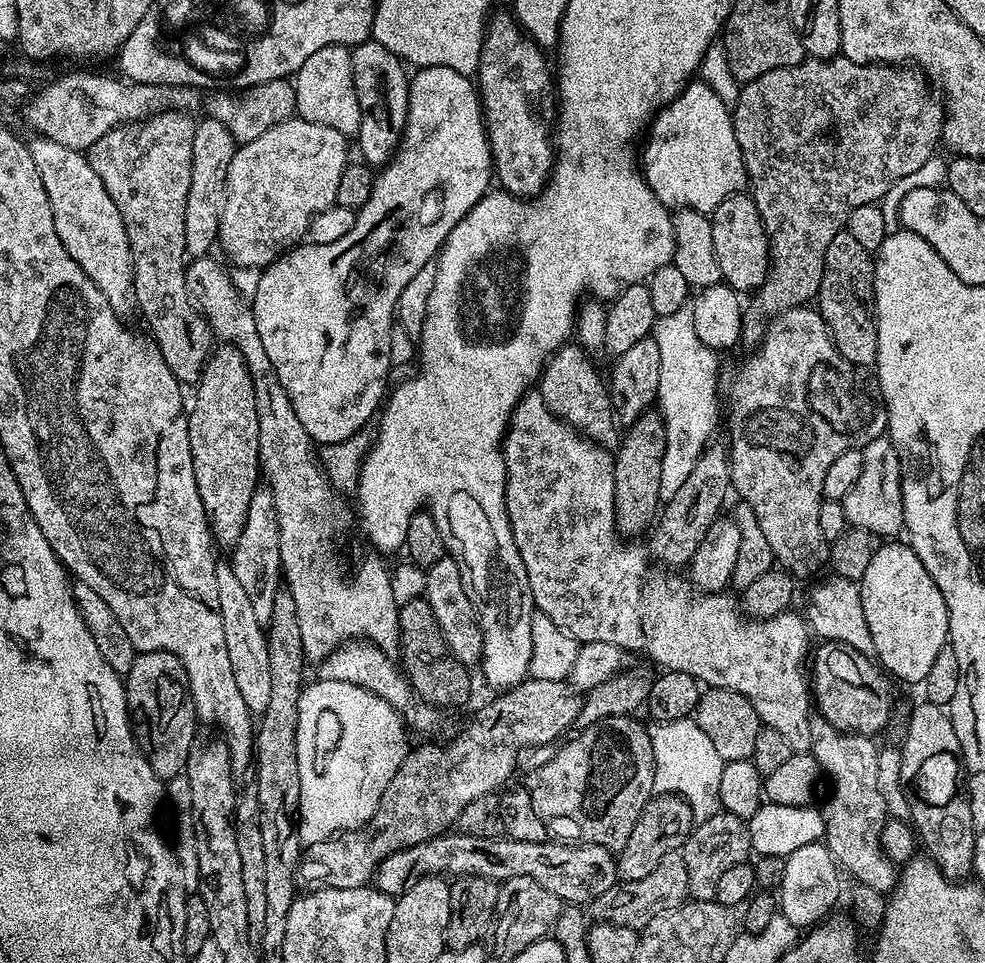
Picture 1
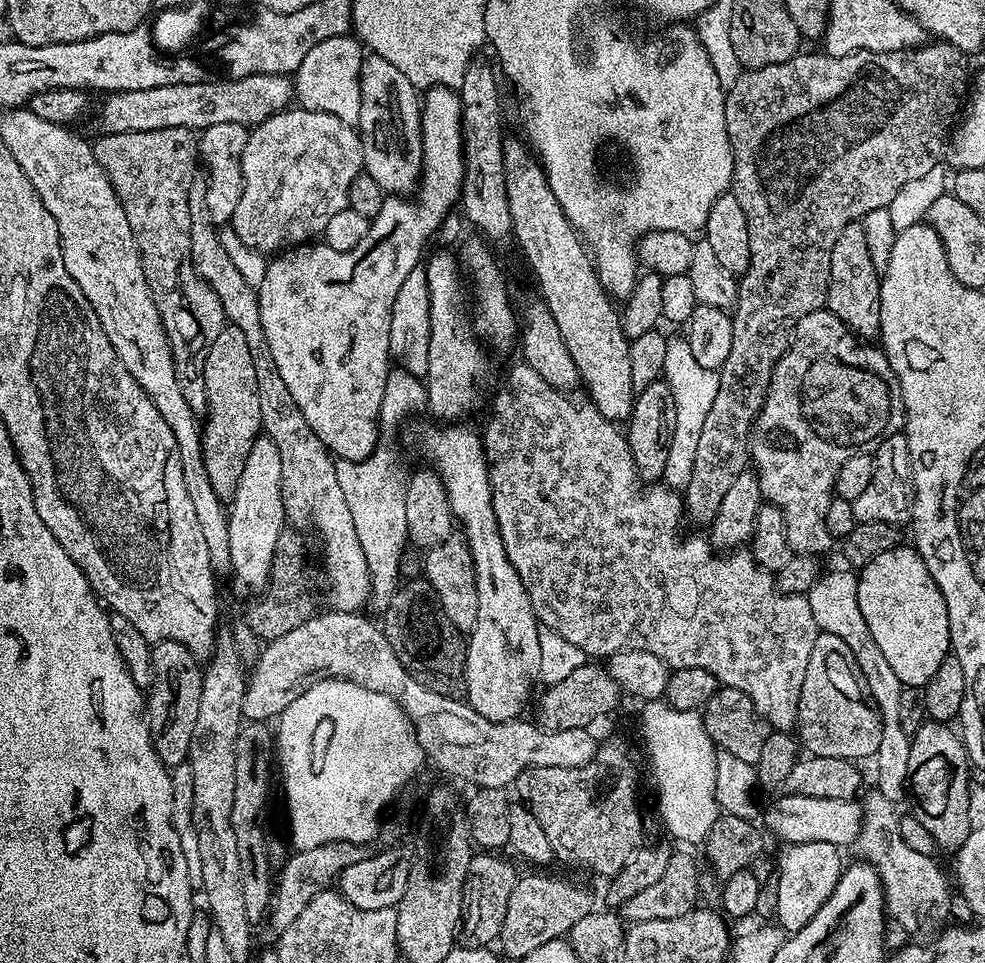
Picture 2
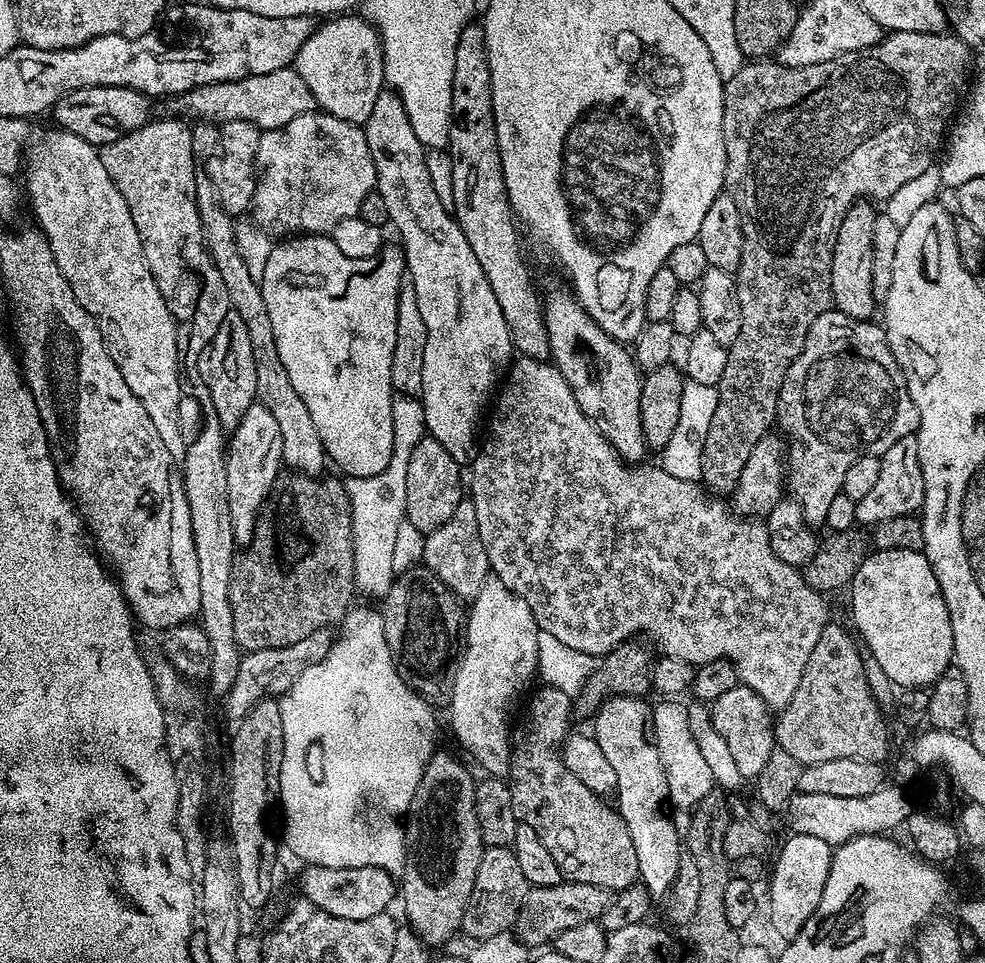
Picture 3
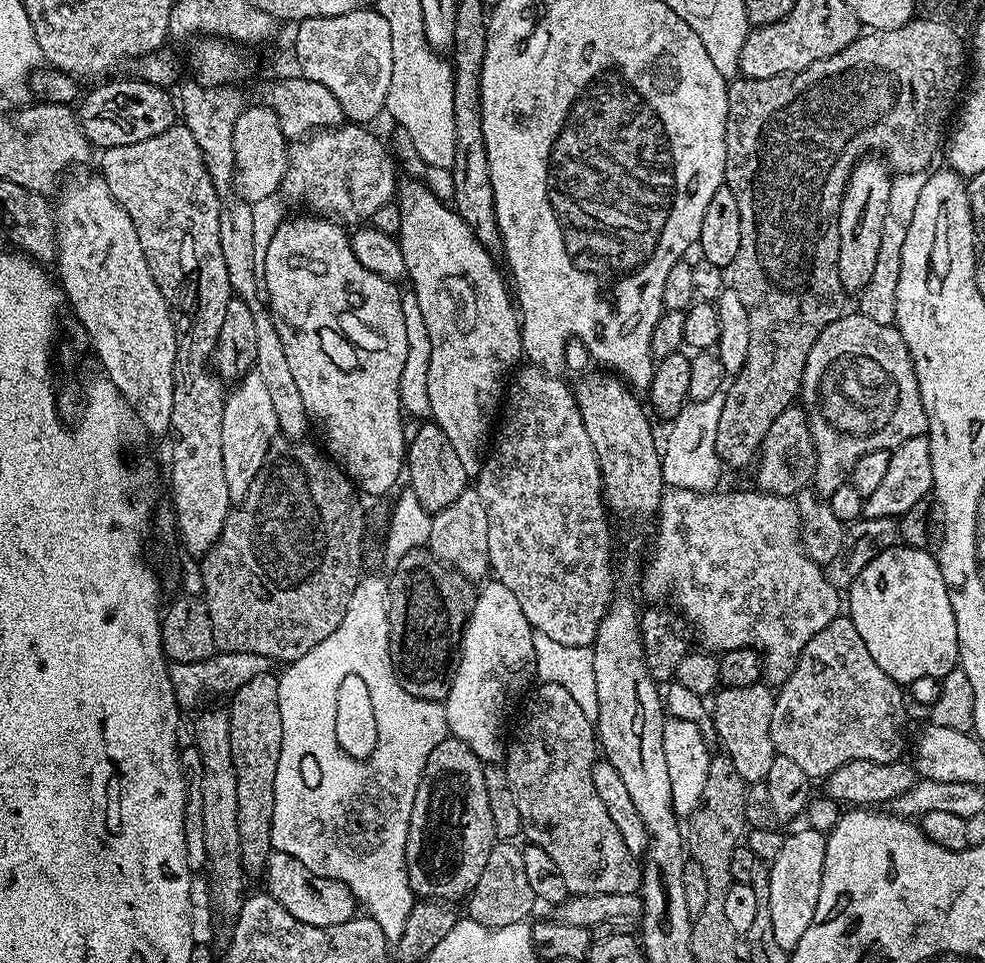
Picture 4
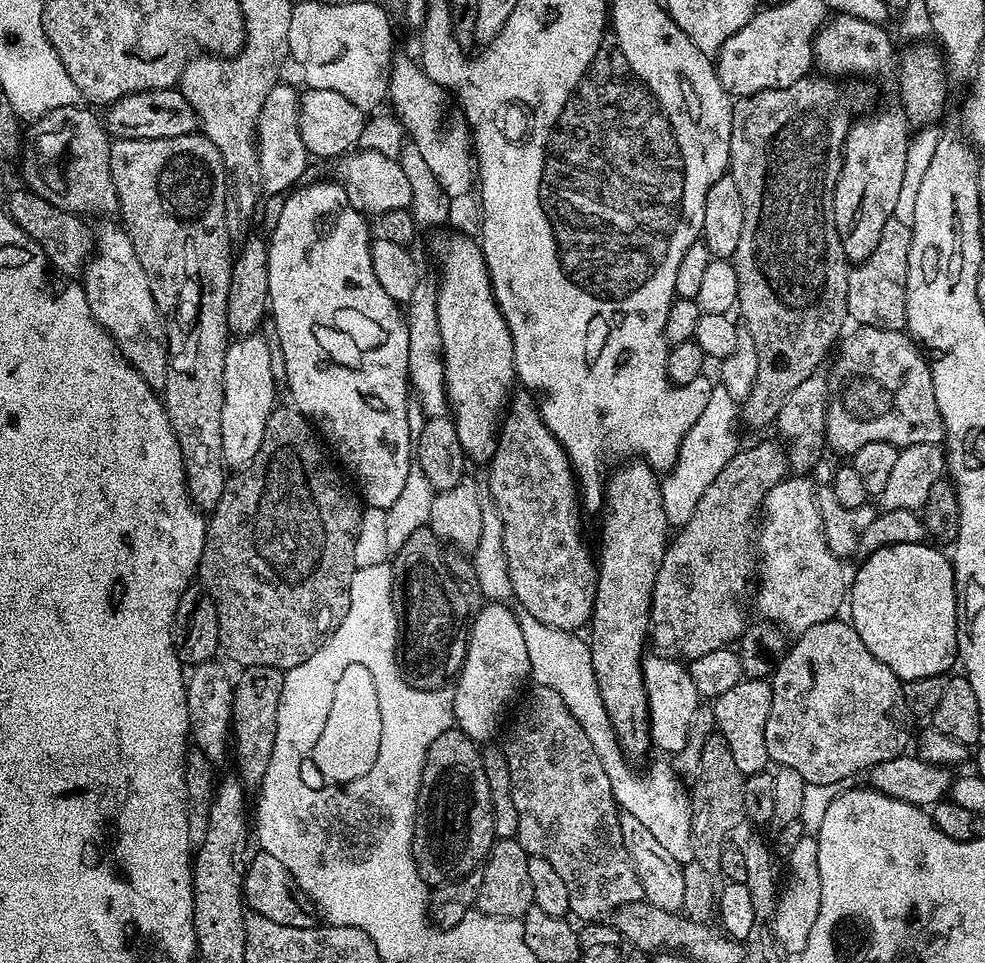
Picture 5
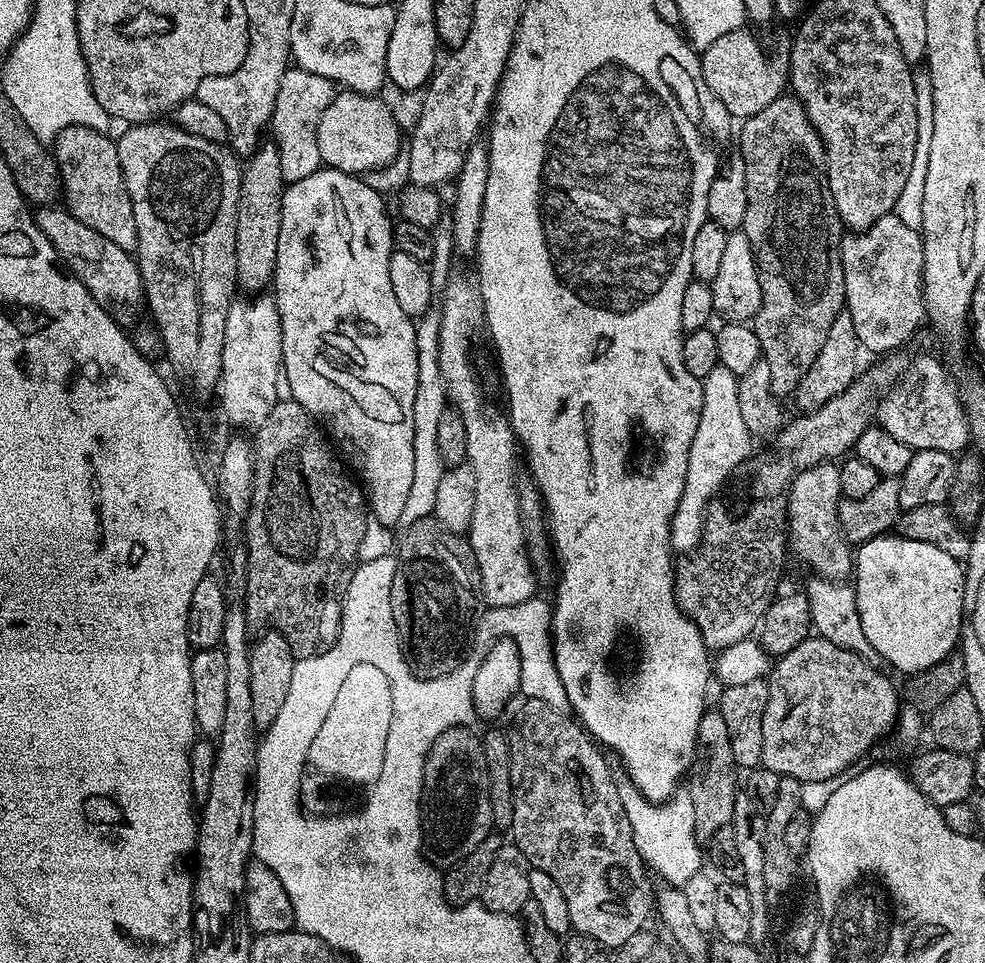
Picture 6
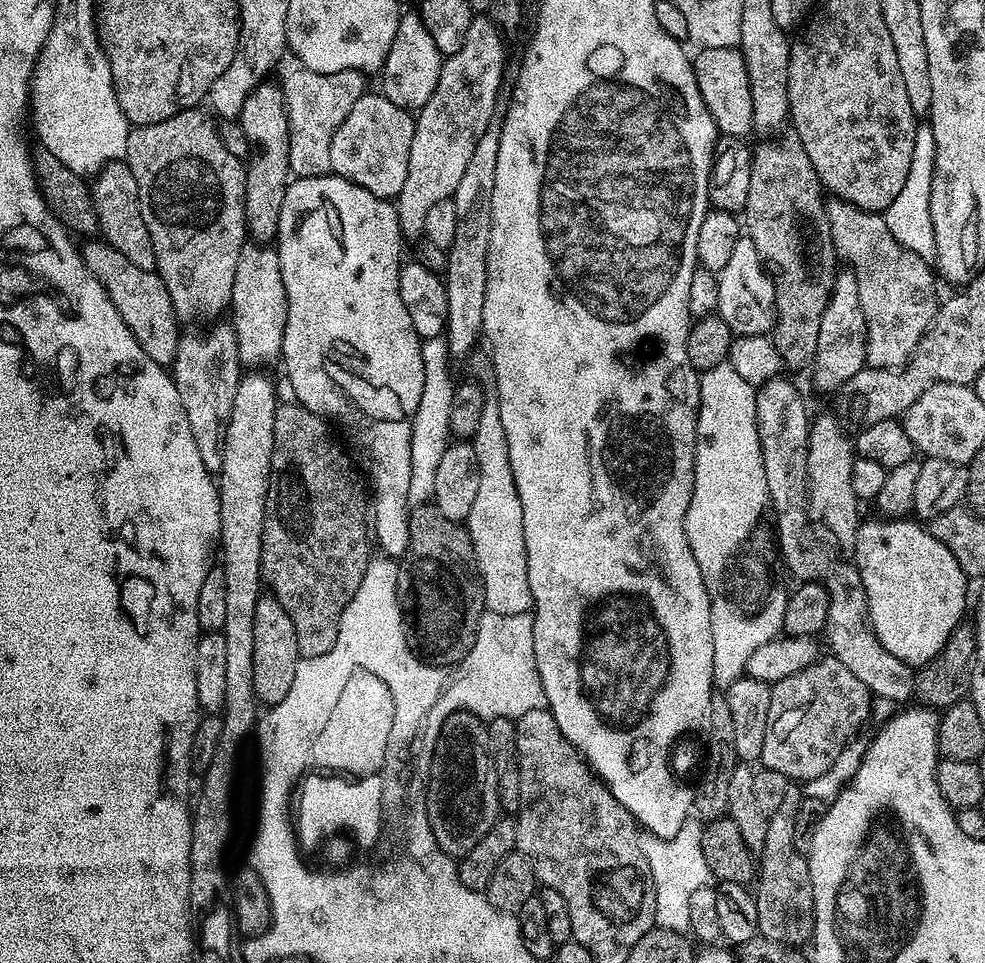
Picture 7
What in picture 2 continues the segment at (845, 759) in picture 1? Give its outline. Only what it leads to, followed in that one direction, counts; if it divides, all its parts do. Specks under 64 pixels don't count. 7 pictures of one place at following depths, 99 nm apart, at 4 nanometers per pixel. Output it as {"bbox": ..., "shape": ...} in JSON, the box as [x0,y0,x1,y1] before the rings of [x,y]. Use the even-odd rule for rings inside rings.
{"bbox":[854,790,952,932],"shape":[[[876,790],[870,792],[862,800],[861,830],[855,840],[854,850],[860,855],[857,857],[878,874],[887,915],[891,919],[893,916],[908,932],[928,932],[935,924],[943,925],[943,920],[948,916],[948,907],[952,904],[952,896],[948,893],[949,877],[948,880],[944,877],[943,870],[935,864],[937,861],[933,857],[918,854],[918,850],[902,842],[901,813],[892,812],[894,804]]]}

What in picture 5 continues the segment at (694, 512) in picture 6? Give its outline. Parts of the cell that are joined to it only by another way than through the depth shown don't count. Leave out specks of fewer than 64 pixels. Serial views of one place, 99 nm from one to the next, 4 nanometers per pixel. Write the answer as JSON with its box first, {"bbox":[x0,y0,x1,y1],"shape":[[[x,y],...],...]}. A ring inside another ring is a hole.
{"bbox":[662,386,738,526],"shape":[[[719,386],[713,387],[710,402],[700,410],[698,422],[690,426],[686,438],[682,438],[682,446],[678,450],[678,458],[674,462],[671,472],[663,477],[662,510],[666,510],[669,525],[682,526],[690,522],[694,514],[694,506],[698,506],[698,498],[706,494],[706,486],[718,478],[722,466],[734,458],[738,450],[736,444],[736,420],[738,424],[738,402],[726,394],[726,390]]]}

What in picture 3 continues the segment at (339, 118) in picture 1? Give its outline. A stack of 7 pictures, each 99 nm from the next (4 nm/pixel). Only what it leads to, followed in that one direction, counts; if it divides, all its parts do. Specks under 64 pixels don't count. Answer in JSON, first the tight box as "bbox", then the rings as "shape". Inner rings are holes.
{"bbox":[294,14,386,125],"shape":[[[356,14],[325,19],[314,34],[302,42],[294,67],[302,82],[310,86],[317,109],[342,118],[342,122],[364,125],[370,118],[370,110],[374,110],[378,94],[386,88],[380,36],[367,20]]]}

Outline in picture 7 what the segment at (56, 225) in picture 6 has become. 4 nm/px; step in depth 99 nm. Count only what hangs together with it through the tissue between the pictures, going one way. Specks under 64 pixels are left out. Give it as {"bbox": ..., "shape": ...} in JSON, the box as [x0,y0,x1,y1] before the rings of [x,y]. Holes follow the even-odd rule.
{"bbox":[82,238,182,366],"shape":[[[92,238],[85,244],[88,245],[83,245],[82,255],[90,274],[102,282],[106,294],[114,302],[114,310],[122,314],[122,322],[126,322],[130,334],[134,334],[138,346],[142,346],[142,350],[146,350],[147,356],[154,358],[154,362],[171,366],[180,345],[182,324],[170,302],[166,282],[162,282],[160,273],[134,266],[134,262],[126,259],[126,254],[114,250],[114,246],[103,239]]]}

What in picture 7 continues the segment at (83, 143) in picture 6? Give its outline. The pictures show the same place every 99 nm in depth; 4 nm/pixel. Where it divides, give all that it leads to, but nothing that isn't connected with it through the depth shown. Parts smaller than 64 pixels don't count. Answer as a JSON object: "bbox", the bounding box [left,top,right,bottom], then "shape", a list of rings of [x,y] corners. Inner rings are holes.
{"bbox":[91,160,156,271],"shape":[[[115,160],[97,172],[91,181],[92,201],[100,223],[98,232],[114,250],[126,254],[126,259],[134,262],[141,270],[156,271],[156,254],[154,242],[150,242],[150,230],[146,230],[146,222],[140,209],[138,182],[134,182],[134,174],[124,160]]]}

